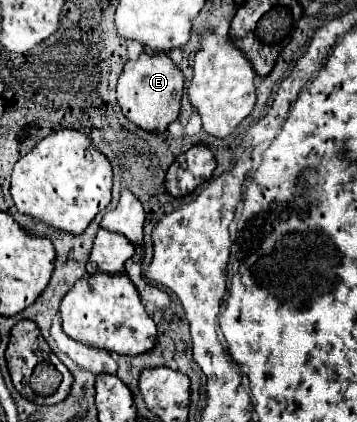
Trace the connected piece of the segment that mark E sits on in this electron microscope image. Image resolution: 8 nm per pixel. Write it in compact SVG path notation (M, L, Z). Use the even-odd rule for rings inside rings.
M142 54L138 60L128 60L124 72L118 78L116 98L122 108L122 114L136 124L138 128L150 134L166 132L168 124L174 122L180 114L180 100L184 92L184 76L174 66L174 62L162 54Z

